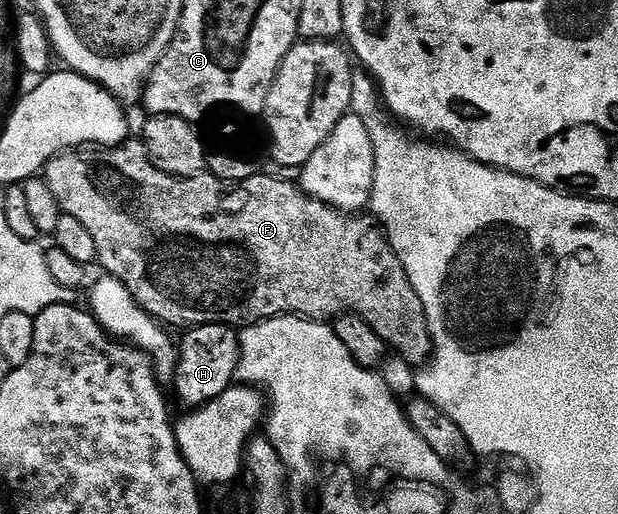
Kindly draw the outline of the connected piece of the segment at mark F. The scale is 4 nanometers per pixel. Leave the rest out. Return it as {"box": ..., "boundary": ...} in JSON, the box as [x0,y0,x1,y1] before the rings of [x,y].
{"box":[45,139,431,367],"boundary":[[[128,139],[122,145],[110,147],[85,147],[82,149],[69,149],[59,153],[47,165],[45,180],[49,191],[57,199],[59,208],[64,214],[77,223],[85,226],[85,231],[93,235],[93,243],[97,243],[97,261],[103,264],[102,272],[109,277],[116,277],[120,283],[133,295],[133,299],[141,308],[164,326],[183,325],[194,327],[196,325],[230,325],[232,327],[246,327],[258,325],[260,321],[268,321],[270,317],[294,315],[305,317],[313,321],[330,322],[332,319],[344,314],[355,314],[365,321],[382,339],[386,348],[394,356],[401,358],[412,367],[422,367],[431,360],[431,332],[427,326],[425,307],[413,291],[413,283],[409,283],[409,275],[405,267],[387,242],[386,236],[370,220],[362,221],[359,215],[348,215],[340,209],[329,207],[317,199],[309,196],[305,190],[300,189],[294,180],[282,181],[279,177],[262,177],[256,175],[244,181],[222,181],[212,173],[201,172],[195,177],[174,177],[157,167],[147,159],[147,152],[142,140]]]}

